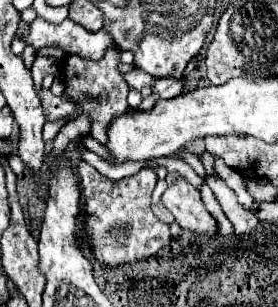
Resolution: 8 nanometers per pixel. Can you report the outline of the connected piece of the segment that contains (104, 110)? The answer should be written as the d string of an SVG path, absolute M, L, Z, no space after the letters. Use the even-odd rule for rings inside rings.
M109 47L105 55L99 61L93 59L83 59L75 55L67 55L63 59L63 77L65 77L65 93L57 97L49 89L41 89L39 97L45 109L45 115L49 121L59 121L77 109L83 109L85 115L91 119L91 133L99 143L105 143L105 129L109 127L109 121L117 117L117 113L123 113L127 109L127 95L129 95L129 85L123 79L123 73L117 69L121 61L121 49L119 47Z

